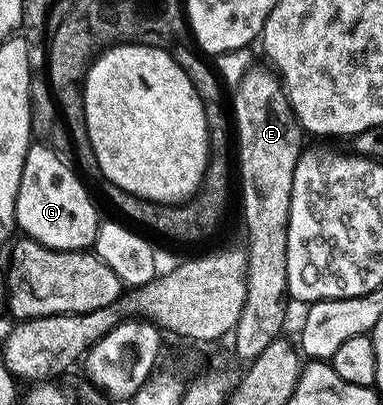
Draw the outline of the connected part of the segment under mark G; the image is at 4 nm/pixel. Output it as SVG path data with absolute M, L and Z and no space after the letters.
M33 144L28 147L28 155L24 161L22 180L16 197L16 224L33 242L40 242L52 250L83 250L87 251L95 243L96 233L100 230L102 215L96 211L92 198L86 187L80 183L81 175L71 170L59 153L49 147Z

